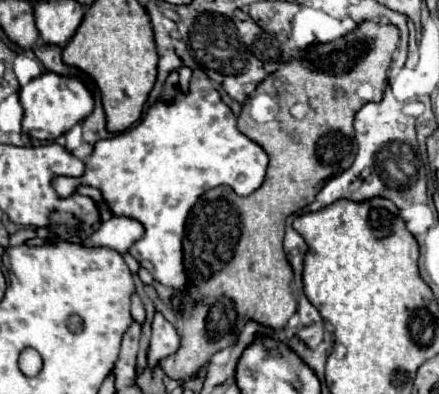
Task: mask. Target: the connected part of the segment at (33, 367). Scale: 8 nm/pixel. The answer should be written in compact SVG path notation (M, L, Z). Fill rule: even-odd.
M26 348L20 354L18 364L20 364L20 372L24 376L38 376L40 370L42 370L42 356L34 348Z

